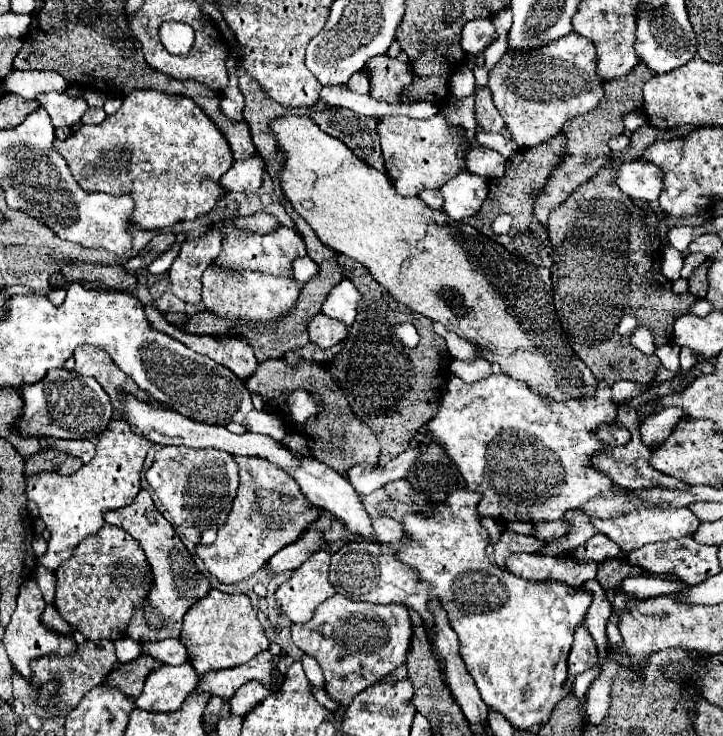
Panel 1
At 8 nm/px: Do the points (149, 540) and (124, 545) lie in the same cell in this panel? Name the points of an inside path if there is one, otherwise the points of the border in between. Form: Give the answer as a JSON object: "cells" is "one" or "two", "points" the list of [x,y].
{"cells":"two","points":[[106,522],[115,525],[115,527],[125,529],[145,552],[146,560],[149,562],[150,572],[152,572],[153,576],[149,594],[145,597]]}

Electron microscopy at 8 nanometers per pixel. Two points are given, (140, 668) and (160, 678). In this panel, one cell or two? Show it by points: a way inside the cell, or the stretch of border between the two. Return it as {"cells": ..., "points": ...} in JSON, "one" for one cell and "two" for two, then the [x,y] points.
{"cells":"two","points":[[134,698],[139,697],[143,692],[147,677],[164,664]]}

